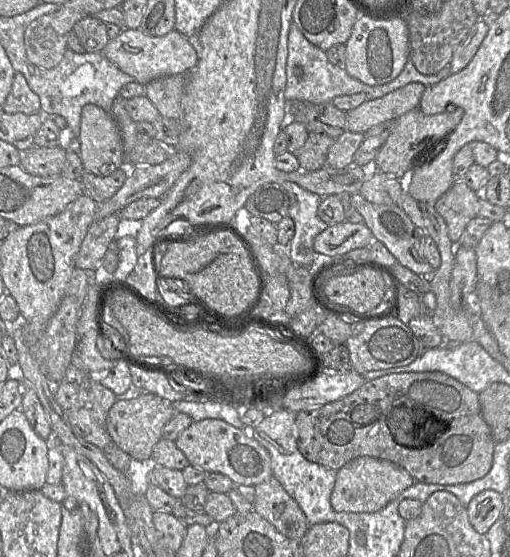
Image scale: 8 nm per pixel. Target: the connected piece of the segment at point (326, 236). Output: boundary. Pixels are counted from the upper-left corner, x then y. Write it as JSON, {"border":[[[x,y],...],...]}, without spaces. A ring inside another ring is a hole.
{"border":[[[343,221],[320,233],[314,240],[313,248],[322,259],[340,257],[347,252],[369,247],[374,241],[370,229],[365,223]]]}

